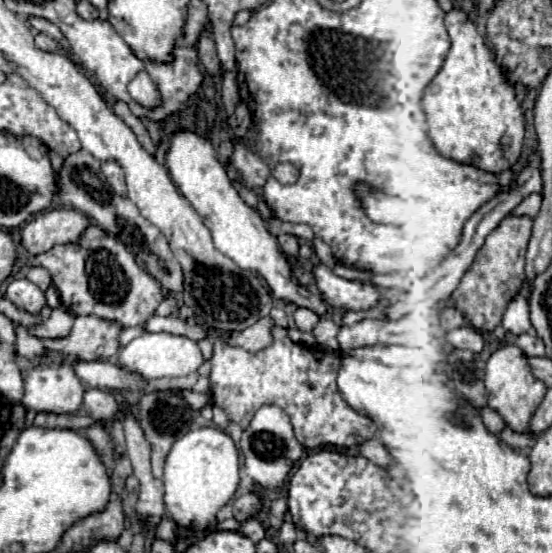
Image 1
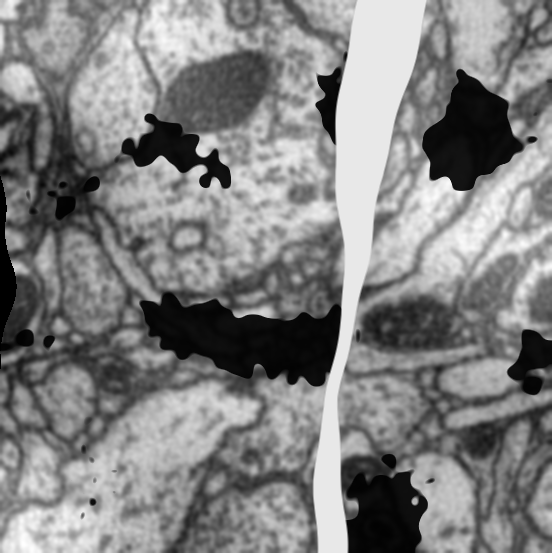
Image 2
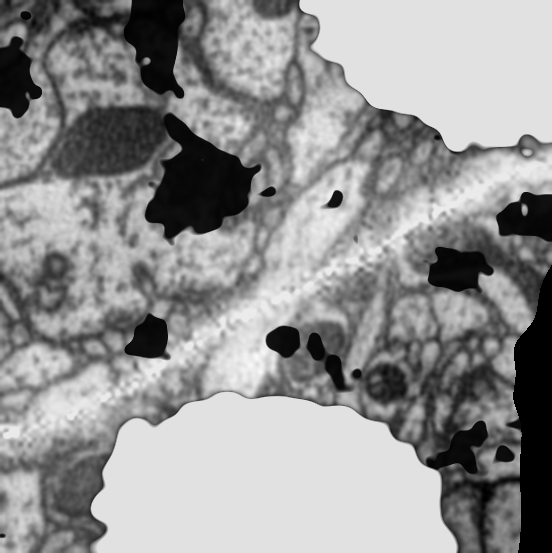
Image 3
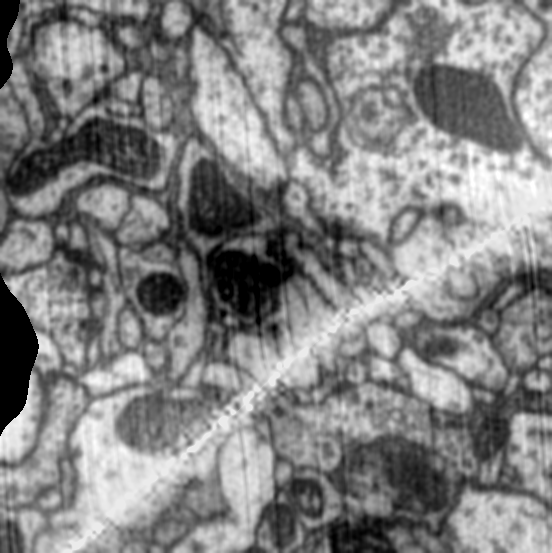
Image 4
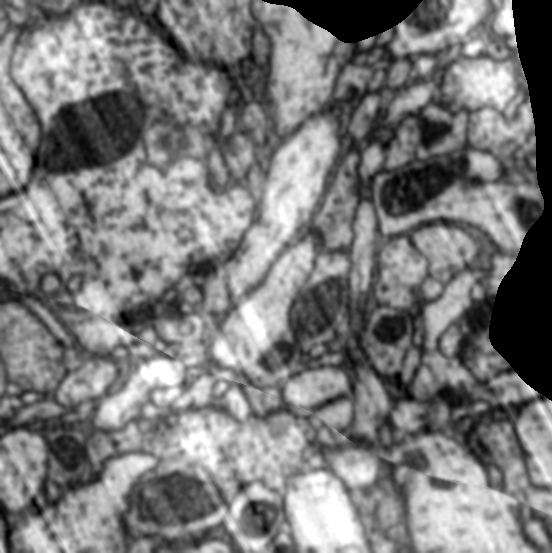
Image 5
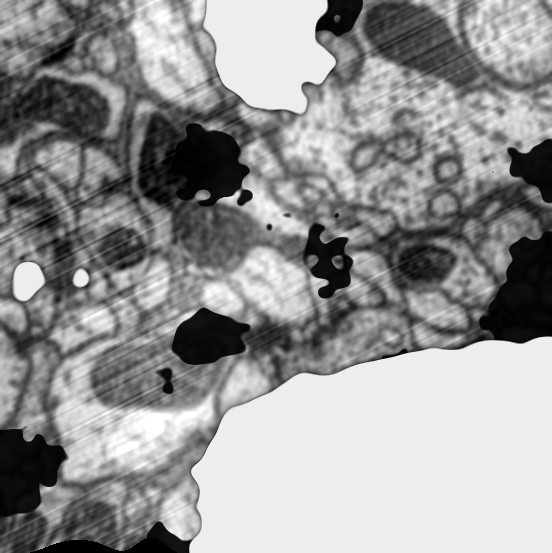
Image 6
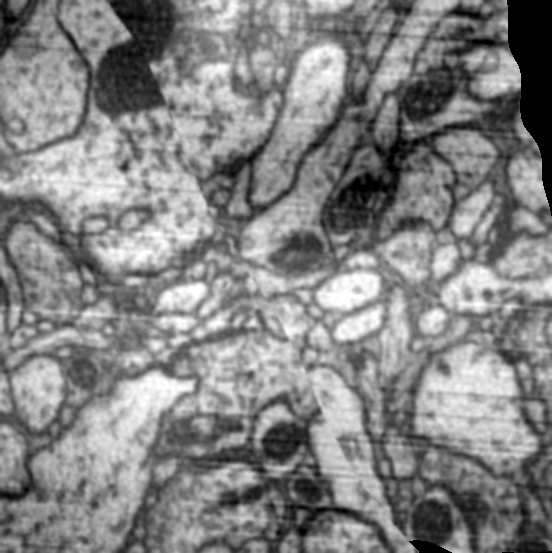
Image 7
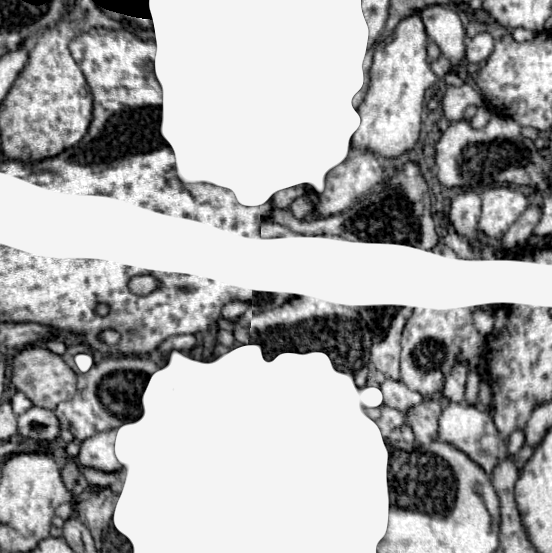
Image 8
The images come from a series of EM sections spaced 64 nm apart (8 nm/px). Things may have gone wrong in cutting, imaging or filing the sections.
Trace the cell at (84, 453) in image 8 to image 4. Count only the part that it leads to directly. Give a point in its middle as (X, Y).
(437, 386)

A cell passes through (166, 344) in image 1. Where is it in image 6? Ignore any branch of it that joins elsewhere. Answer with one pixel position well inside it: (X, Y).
(217, 296)

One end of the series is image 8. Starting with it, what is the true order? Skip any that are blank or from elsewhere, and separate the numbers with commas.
8, 6, 4, 3, 5, 7, 2, 1

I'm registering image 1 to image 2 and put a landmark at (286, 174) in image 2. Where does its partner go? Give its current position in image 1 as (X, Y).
(295, 153)

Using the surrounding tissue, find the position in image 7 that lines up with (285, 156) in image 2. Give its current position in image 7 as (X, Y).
(205, 87)

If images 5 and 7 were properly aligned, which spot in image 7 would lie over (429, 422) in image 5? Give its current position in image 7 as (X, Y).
(455, 324)

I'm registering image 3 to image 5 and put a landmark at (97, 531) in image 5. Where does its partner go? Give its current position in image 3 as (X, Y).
(29, 503)

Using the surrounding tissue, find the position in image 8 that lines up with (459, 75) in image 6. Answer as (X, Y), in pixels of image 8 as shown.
(97, 161)

